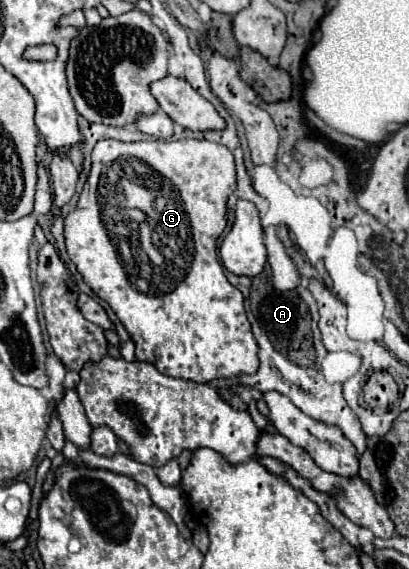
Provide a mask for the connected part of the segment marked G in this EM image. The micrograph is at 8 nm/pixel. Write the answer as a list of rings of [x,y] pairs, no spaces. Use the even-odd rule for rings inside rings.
[[[99,139],[91,151],[91,171],[79,195],[77,207],[65,217],[63,221],[63,235],[69,259],[75,263],[77,271],[83,275],[83,281],[89,289],[109,303],[115,311],[117,319],[125,325],[127,333],[135,343],[135,359],[155,365],[163,375],[173,375],[185,381],[195,383],[209,383],[215,379],[233,379],[239,375],[253,375],[259,369],[259,345],[251,333],[251,325],[245,315],[245,299],[243,293],[231,285],[223,273],[223,265],[217,259],[217,239],[227,225],[227,199],[237,187],[237,173],[235,173],[235,159],[233,153],[219,143],[199,141],[199,139],[181,139],[181,141],[139,141],[139,143],[123,143],[115,139]],[[151,237],[159,237],[159,247],[149,243]]]

